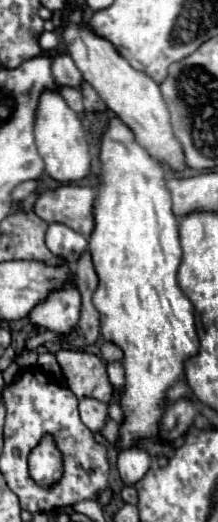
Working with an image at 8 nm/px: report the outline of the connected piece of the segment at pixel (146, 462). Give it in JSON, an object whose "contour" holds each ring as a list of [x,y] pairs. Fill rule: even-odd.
{"contour":[[[139,445],[121,451],[117,461],[121,481],[125,485],[135,485],[137,481],[141,481],[147,475],[147,471],[153,467],[153,459],[155,457],[151,457],[151,453]]]}

